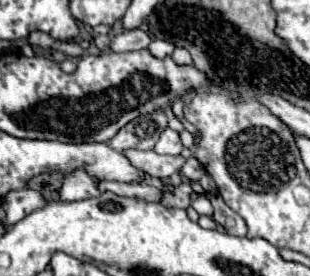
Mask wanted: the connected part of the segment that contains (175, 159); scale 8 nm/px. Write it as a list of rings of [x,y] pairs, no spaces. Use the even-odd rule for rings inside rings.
[[[124,150],[124,156],[130,160],[134,168],[138,168],[144,174],[156,176],[156,178],[168,178],[176,174],[184,164],[182,156],[160,156],[154,150],[148,150],[148,152]]]

